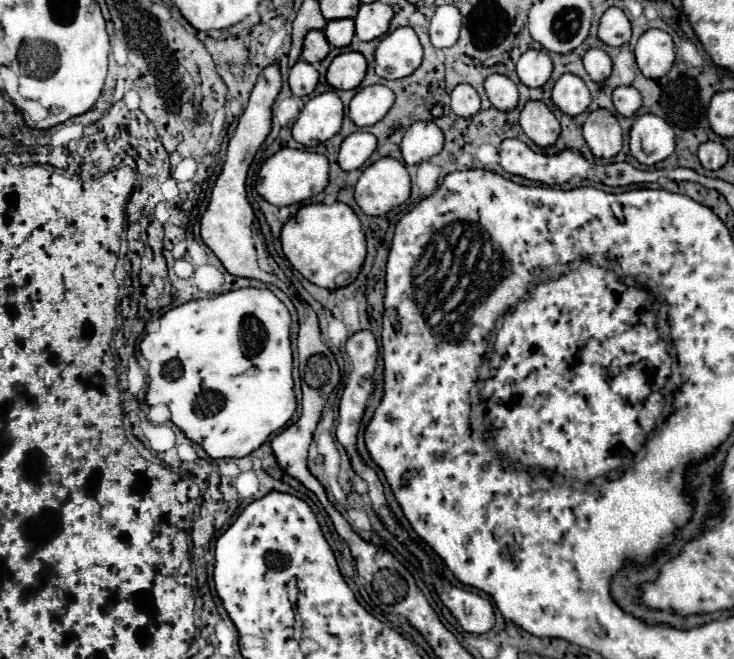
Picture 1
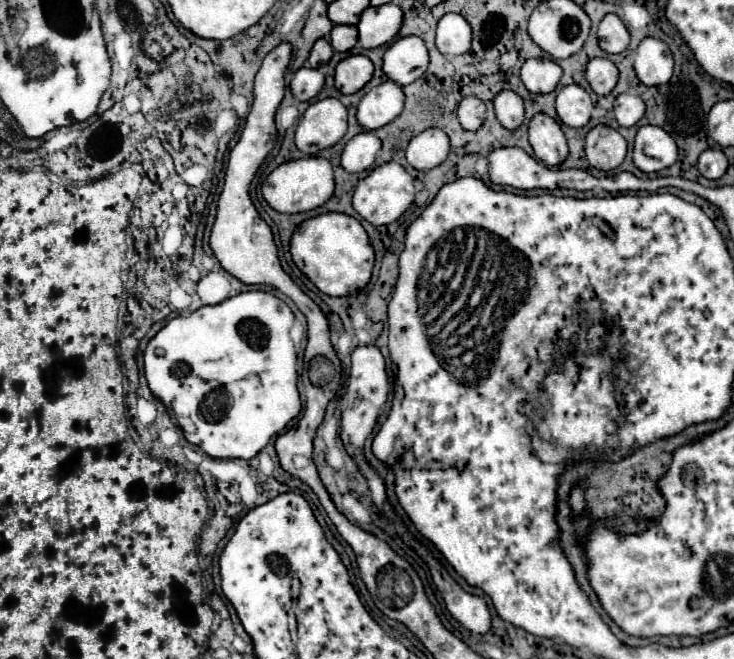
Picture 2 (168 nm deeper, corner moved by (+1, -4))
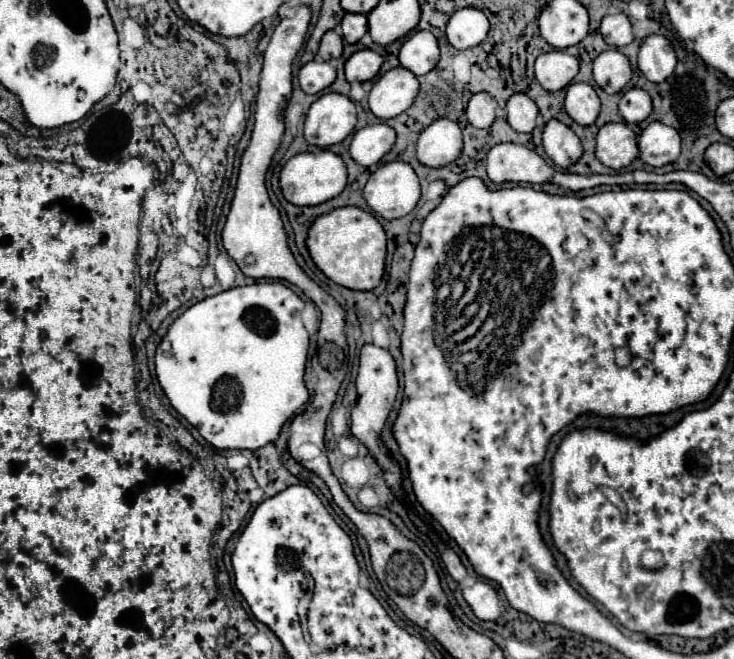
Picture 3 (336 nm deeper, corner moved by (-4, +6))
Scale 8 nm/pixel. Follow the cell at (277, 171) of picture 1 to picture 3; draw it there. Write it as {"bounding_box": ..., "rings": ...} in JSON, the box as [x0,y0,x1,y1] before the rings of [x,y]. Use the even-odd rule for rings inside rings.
{"bounding_box":[280,149,348,205],"rings":[[[322,149],[318,153],[298,153],[294,155],[280,173],[280,187],[292,205],[320,205],[338,197],[348,181],[348,171],[344,161],[332,153],[330,149]]]}

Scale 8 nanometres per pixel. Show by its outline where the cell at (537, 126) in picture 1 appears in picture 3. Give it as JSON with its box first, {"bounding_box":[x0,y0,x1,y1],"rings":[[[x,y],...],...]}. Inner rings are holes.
{"bounding_box":[542,119,582,169],"rings":[[[556,119],[546,123],[542,139],[544,139],[546,155],[562,169],[572,167],[582,155],[582,145],[580,145],[580,139],[576,137],[576,133],[568,125],[564,125]]]}

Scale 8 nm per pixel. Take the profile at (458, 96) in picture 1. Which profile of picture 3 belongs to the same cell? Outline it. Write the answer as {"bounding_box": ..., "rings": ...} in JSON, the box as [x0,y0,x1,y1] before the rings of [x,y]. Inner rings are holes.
{"bounding_box":[466,93,498,127],"rings":[[[476,93],[472,95],[472,99],[468,101],[468,107],[466,107],[466,117],[468,117],[468,123],[474,125],[474,127],[490,127],[496,119],[496,109],[498,109],[498,103],[492,95],[488,93]]]}

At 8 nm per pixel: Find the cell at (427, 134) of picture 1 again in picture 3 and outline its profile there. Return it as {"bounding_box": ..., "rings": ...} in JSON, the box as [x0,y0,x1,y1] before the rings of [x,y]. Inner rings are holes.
{"bounding_box":[416,119,462,167],"rings":[[[450,119],[434,121],[416,143],[418,161],[426,167],[444,167],[462,155],[462,131]]]}

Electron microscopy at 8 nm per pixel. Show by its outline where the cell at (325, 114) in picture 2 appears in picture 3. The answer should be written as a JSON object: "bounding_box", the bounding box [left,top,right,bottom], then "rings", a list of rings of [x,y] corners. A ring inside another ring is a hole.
{"bounding_box":[304,93,356,147],"rings":[[[326,93],[306,113],[304,137],[310,145],[330,147],[342,143],[356,127],[356,107],[340,93]]]}

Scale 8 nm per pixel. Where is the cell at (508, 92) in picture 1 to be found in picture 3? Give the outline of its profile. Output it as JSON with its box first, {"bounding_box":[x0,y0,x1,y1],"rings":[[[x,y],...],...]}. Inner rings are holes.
{"bounding_box":[508,93,538,133],"rings":[[[516,93],[516,97],[508,99],[508,123],[518,133],[532,133],[538,119],[538,105],[524,97],[524,93]]]}

